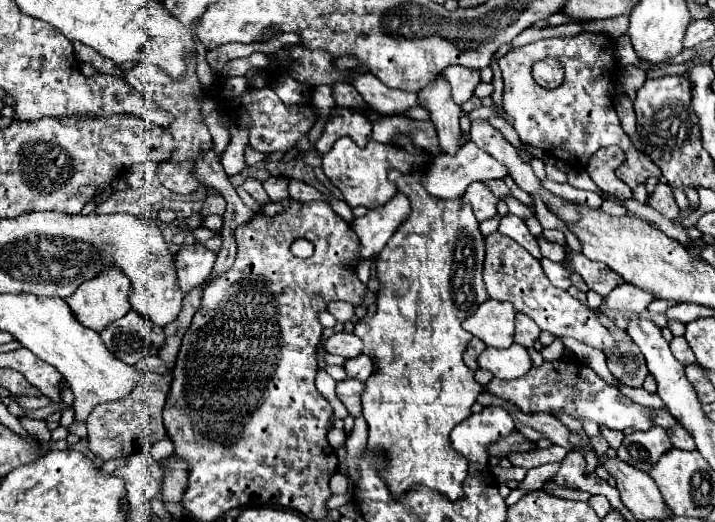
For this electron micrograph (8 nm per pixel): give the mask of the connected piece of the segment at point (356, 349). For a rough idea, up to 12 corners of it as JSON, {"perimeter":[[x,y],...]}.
{"perimeter":[[346,331],[334,333],[324,349],[352,359],[362,353],[362,339]]}

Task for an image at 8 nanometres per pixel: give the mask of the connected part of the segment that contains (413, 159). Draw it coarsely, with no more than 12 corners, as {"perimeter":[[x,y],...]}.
{"perimeter":[[340,137],[322,155],[350,207],[374,209],[396,193],[388,171],[414,173],[424,153]]}

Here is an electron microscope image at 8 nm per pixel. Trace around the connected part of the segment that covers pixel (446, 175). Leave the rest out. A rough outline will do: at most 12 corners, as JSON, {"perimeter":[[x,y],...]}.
{"perimeter":[[472,141],[460,155],[434,155],[422,173],[438,199],[460,199],[468,185],[508,169]]}

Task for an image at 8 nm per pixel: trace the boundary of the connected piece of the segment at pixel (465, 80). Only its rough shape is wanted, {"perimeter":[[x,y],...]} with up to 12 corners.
{"perimeter":[[448,67],[440,77],[450,83],[456,105],[472,97],[480,73]]}

